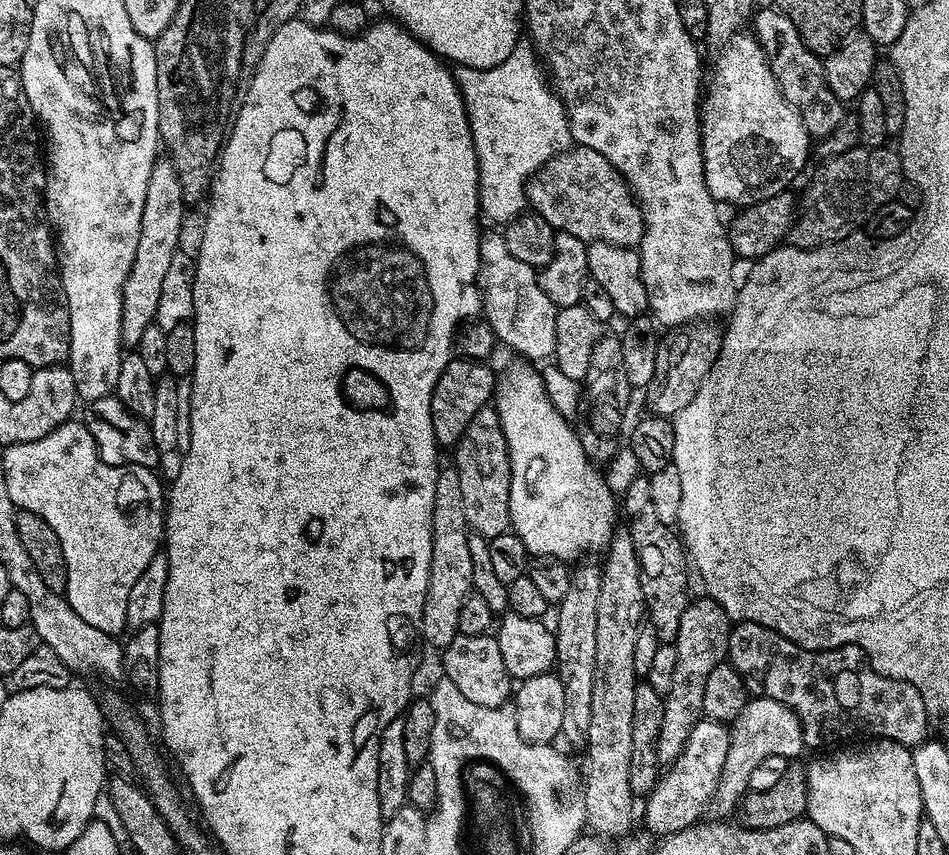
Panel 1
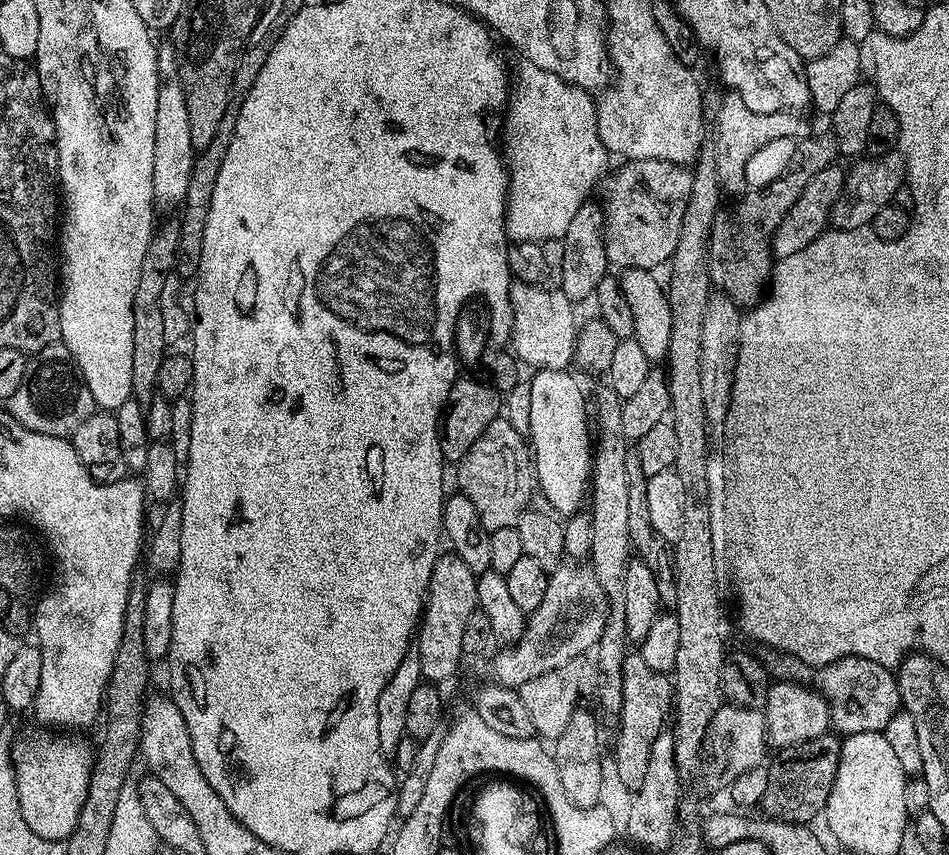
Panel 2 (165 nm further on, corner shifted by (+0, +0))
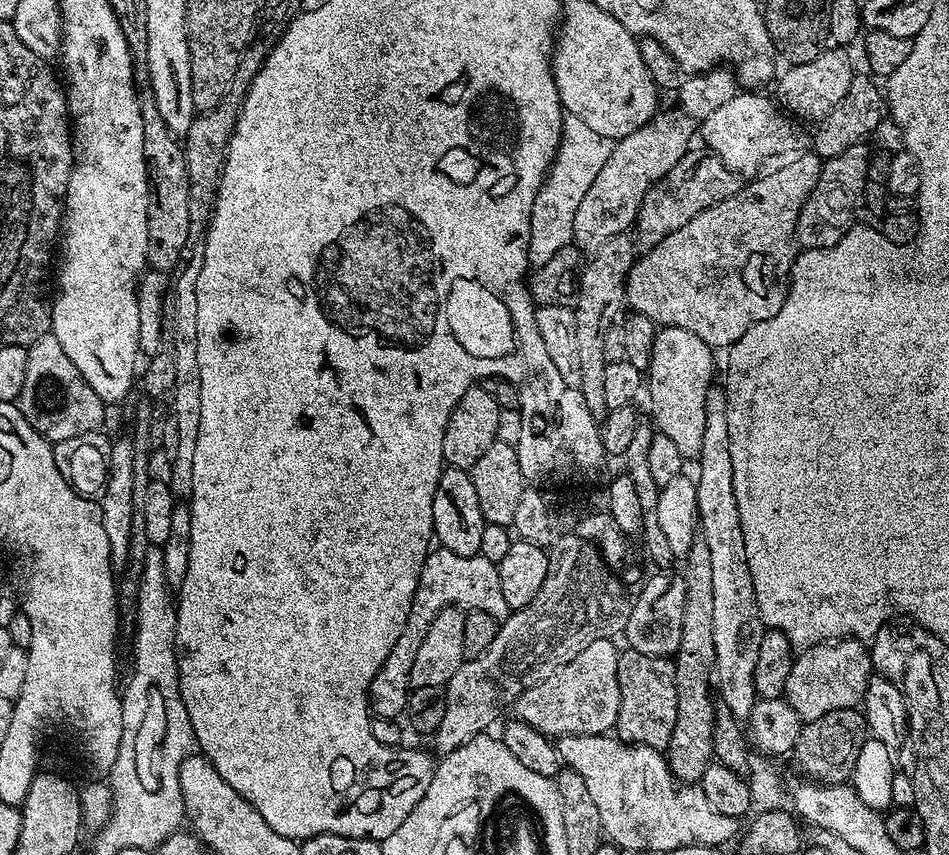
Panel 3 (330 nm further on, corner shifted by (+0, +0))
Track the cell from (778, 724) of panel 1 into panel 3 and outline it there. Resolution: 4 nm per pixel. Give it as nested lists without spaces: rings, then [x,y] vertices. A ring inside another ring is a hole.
[[[851,638],[828,640],[803,649],[793,659],[783,699],[788,700],[790,706],[798,710],[801,720],[807,722],[822,718],[822,714],[830,714],[830,710],[857,707],[863,701],[873,675],[872,654],[865,641]]]

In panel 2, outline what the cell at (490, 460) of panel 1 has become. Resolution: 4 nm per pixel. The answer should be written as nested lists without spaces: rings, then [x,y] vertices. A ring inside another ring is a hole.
[[[506,418],[490,422],[490,426],[482,430],[482,438],[466,450],[455,468],[459,491],[474,502],[474,510],[478,510],[478,518],[482,518],[482,526],[486,526],[488,532],[502,527],[516,527],[518,518],[529,511],[532,492],[534,496],[530,444],[526,436],[519,433]]]

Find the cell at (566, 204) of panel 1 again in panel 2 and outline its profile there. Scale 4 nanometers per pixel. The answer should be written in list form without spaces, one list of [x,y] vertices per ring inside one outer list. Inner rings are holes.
[[[630,160],[621,163],[616,173],[605,175],[604,188],[604,249],[609,265],[613,269],[647,268],[659,269],[659,264],[667,265],[671,261],[678,245],[682,218],[686,213],[686,204],[690,201],[692,173],[685,165],[670,164],[661,160]]]

